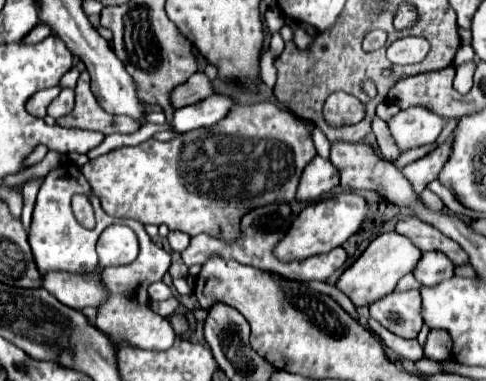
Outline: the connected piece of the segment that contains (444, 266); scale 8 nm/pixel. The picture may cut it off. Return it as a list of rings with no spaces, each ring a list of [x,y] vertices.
[[[437,251],[423,253],[419,263],[413,269],[413,277],[423,285],[423,287],[435,287],[445,279],[453,277],[453,263]]]

